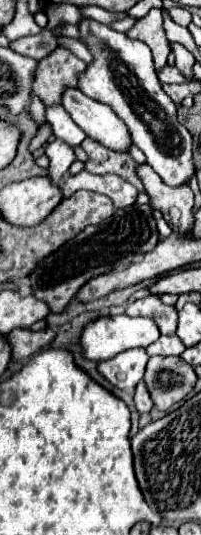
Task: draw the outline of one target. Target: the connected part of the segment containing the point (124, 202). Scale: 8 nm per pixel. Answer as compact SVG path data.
M80 171L78 175L70 175L64 181L64 197L70 197L72 193L80 191L80 189L88 189L94 193L102 193L108 195L114 203L114 207L128 207L134 205L136 201L136 187L130 185L128 181L124 181L118 175L92 175L88 171Z

